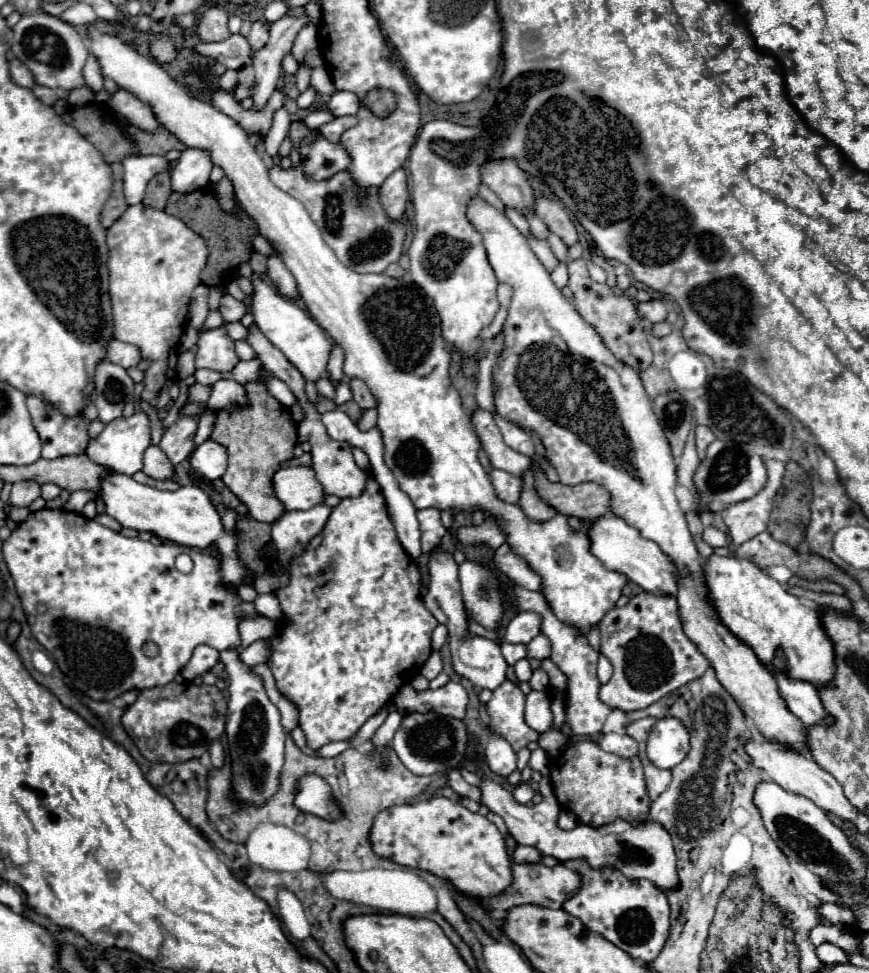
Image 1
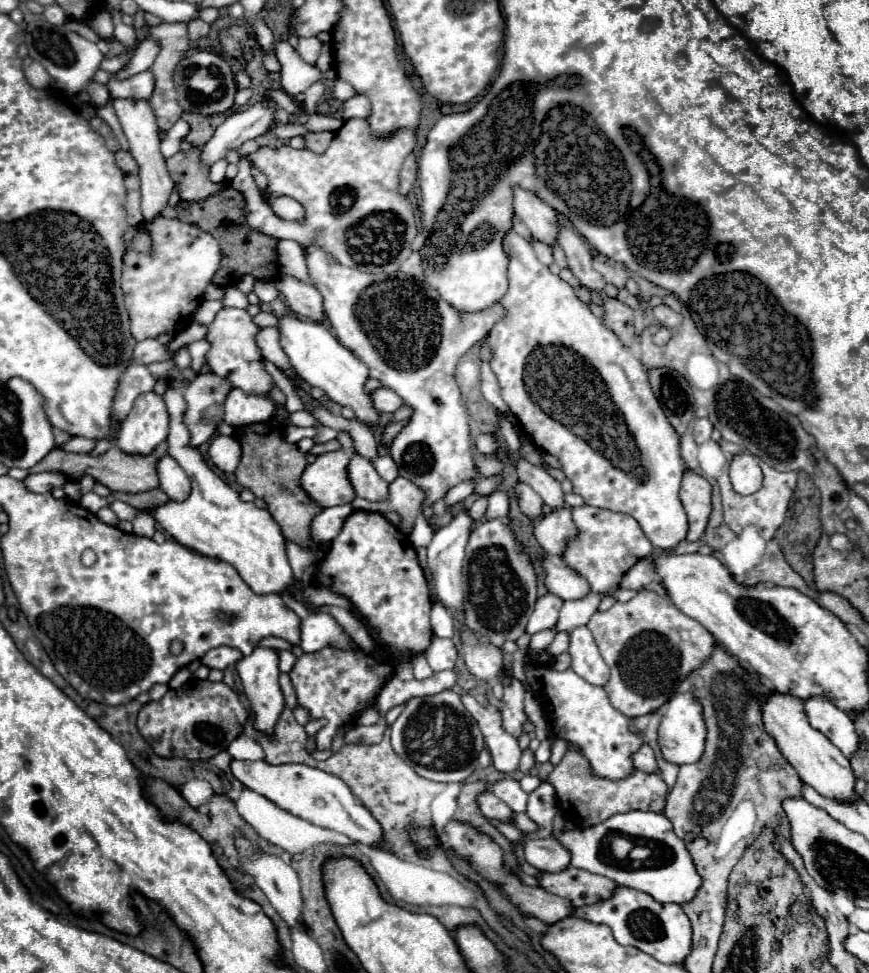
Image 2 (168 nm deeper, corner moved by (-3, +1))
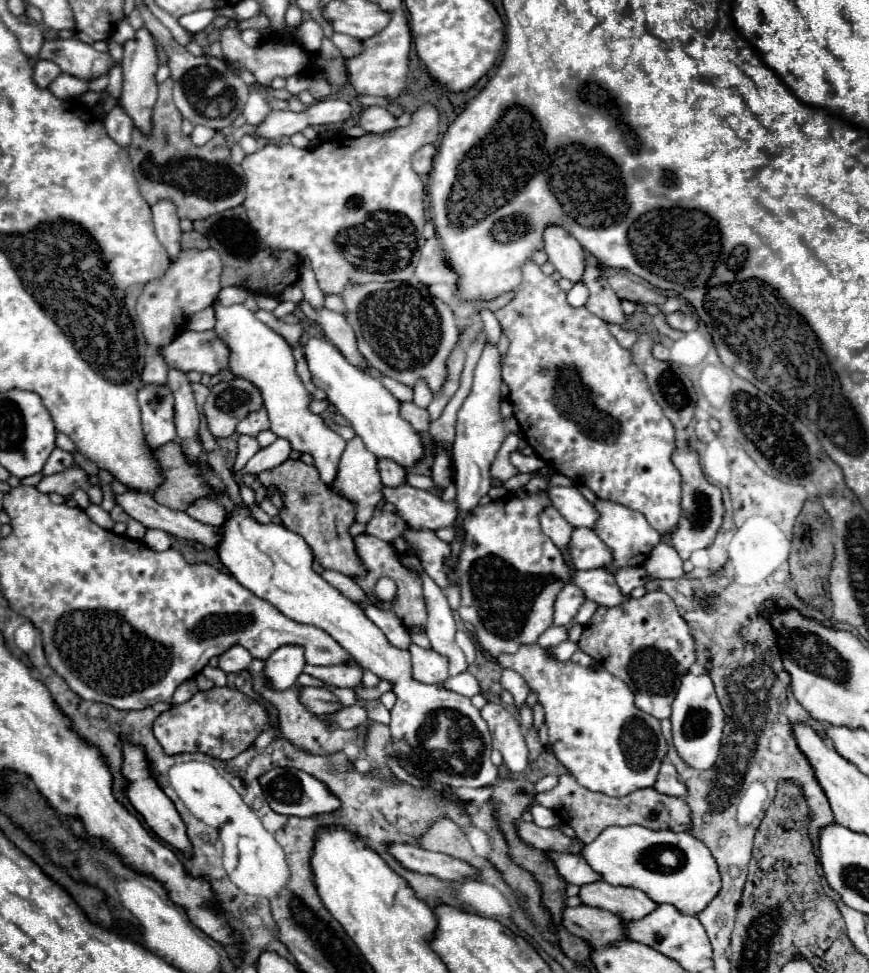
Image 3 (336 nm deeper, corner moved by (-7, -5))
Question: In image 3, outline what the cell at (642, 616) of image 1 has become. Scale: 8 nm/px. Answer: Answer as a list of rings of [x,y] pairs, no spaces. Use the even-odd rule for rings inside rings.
[[[659,590],[613,608],[599,606],[583,628],[579,648],[627,682],[635,694],[635,706],[659,720],[671,716],[671,702],[679,682],[697,660],[687,622],[679,616],[675,602]]]

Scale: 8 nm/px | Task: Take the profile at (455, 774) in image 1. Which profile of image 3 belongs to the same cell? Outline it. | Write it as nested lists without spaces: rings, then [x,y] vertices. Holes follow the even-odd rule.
[[[519,822],[519,836],[523,842],[541,848],[541,850],[549,850],[549,852],[567,852],[567,854],[581,854],[583,850],[583,842],[565,836],[561,830],[555,828],[539,828],[533,822]]]

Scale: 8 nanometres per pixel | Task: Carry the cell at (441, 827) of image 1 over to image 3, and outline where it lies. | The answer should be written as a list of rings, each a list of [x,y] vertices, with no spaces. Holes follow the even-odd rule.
[[[585,904],[577,908],[565,908],[563,924],[571,934],[587,940],[595,948],[605,948],[627,940],[623,918],[601,908],[591,908]]]

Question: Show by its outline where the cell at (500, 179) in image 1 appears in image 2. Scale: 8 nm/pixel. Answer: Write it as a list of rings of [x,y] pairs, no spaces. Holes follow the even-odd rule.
[[[513,186],[513,210],[531,230],[531,234],[545,242],[553,244],[557,236],[557,210],[545,204],[537,194]]]

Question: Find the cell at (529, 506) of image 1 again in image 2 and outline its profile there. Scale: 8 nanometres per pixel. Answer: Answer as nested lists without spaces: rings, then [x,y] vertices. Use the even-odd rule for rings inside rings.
[[[569,508],[553,510],[549,516],[541,518],[533,528],[533,536],[537,538],[541,548],[551,554],[561,554],[565,540],[573,538],[575,534],[577,530],[573,526]]]

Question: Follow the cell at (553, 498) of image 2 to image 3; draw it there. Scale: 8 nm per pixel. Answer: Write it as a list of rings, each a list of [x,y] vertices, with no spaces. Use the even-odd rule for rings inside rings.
[[[563,486],[549,488],[547,492],[551,496],[553,506],[563,514],[563,518],[571,526],[575,526],[575,528],[581,528],[581,526],[593,528],[595,526],[595,522],[599,518],[597,508],[591,502],[587,502],[575,486],[571,486],[571,488],[563,488]]]

